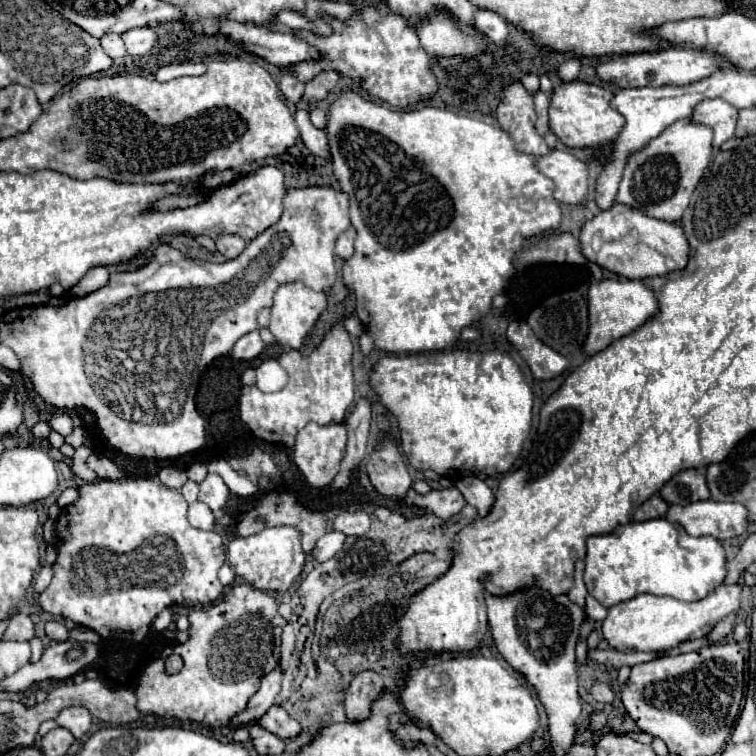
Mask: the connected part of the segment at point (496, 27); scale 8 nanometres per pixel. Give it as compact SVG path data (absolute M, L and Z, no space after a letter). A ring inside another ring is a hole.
M476 9L474 21L476 29L482 31L496 47L504 47L508 43L508 25L498 13L488 9Z

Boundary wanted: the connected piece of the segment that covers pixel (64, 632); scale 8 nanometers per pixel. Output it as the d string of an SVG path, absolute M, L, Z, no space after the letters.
M48 621L48 623L46 623L46 635L48 635L48 639L52 639L52 641L66 641L66 639L70 637L70 631L68 631L68 627L66 627L64 623L60 623L60 621Z

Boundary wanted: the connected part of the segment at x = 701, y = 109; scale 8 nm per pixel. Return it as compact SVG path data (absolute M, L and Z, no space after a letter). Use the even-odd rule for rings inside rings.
M704 99L692 111L692 123L708 125L714 131L712 145L718 149L726 139L734 137L738 121L738 109L724 99Z

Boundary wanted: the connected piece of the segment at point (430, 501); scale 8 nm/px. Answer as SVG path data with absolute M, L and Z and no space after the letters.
M412 487L408 489L406 497L400 501L400 505L418 505L418 507L428 507L432 513L440 519L450 519L452 515L460 513L460 509L466 505L462 499L462 493L456 487L442 489L442 491L430 491L426 495L416 493Z

